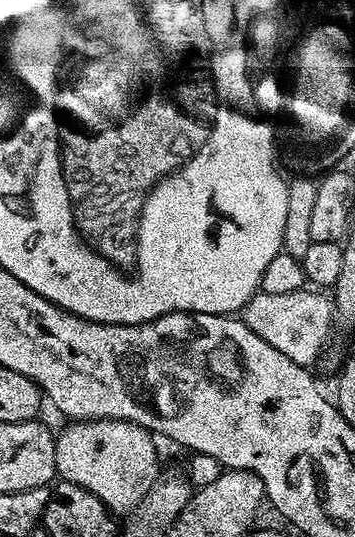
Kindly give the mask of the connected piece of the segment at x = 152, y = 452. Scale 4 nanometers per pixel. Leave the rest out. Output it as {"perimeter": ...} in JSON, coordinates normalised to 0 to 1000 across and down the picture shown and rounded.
{"perimeter":[[[200,784],[155,816],[155,879],[166,896],[192,896],[285,929],[315,957],[366,959],[420,922],[454,886],[448,844],[437,838],[439,816],[425,801],[400,799],[372,784]]]}

